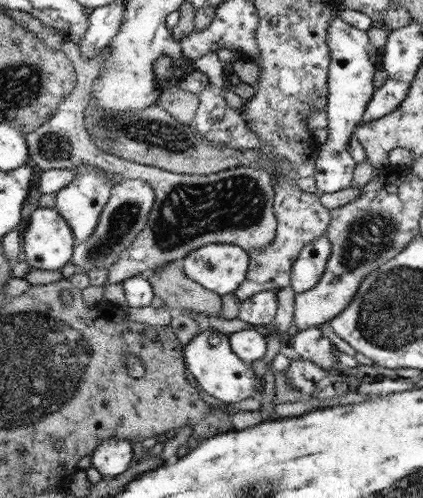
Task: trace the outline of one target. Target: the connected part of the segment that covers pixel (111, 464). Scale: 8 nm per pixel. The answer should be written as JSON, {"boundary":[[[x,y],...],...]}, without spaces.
{"boundary":[[[119,437],[103,439],[91,455],[93,468],[96,468],[103,478],[113,479],[125,472],[133,460],[133,444]]]}

